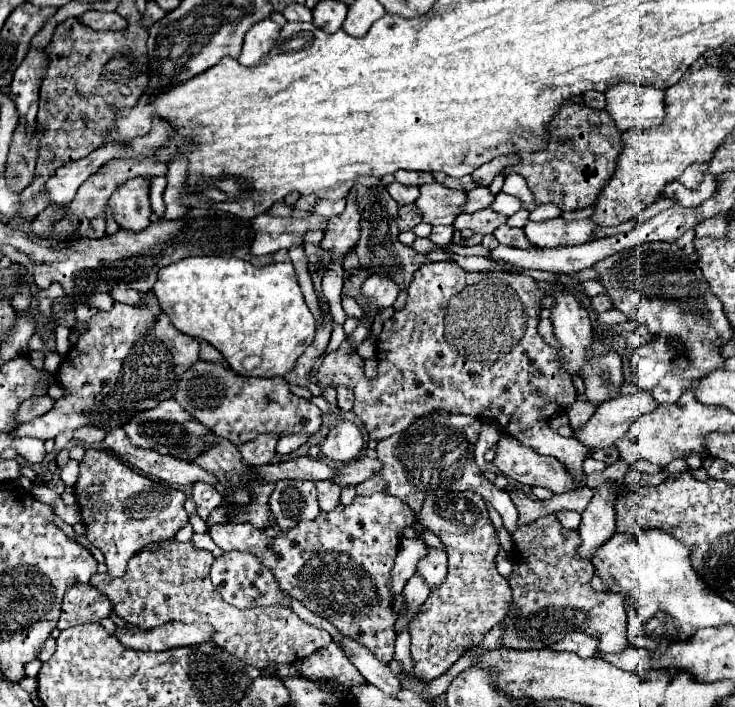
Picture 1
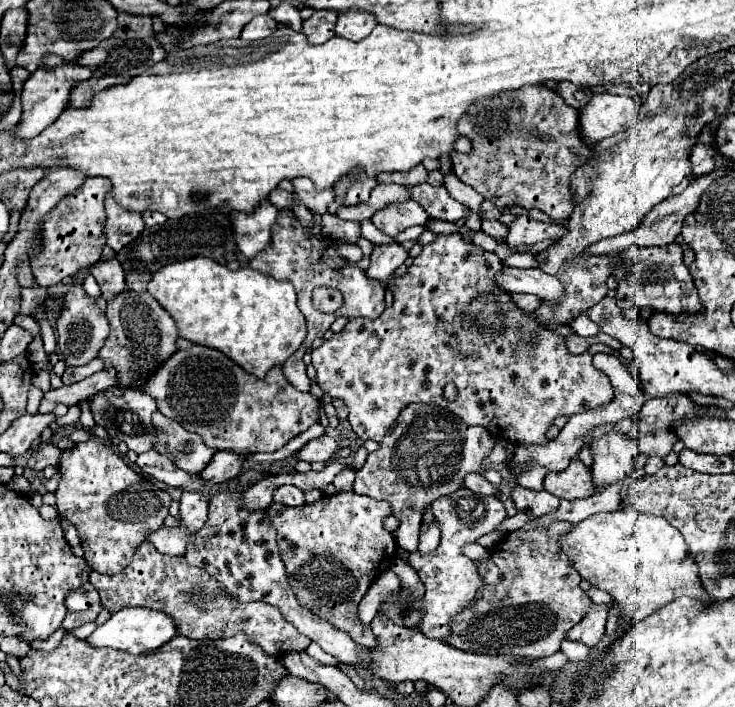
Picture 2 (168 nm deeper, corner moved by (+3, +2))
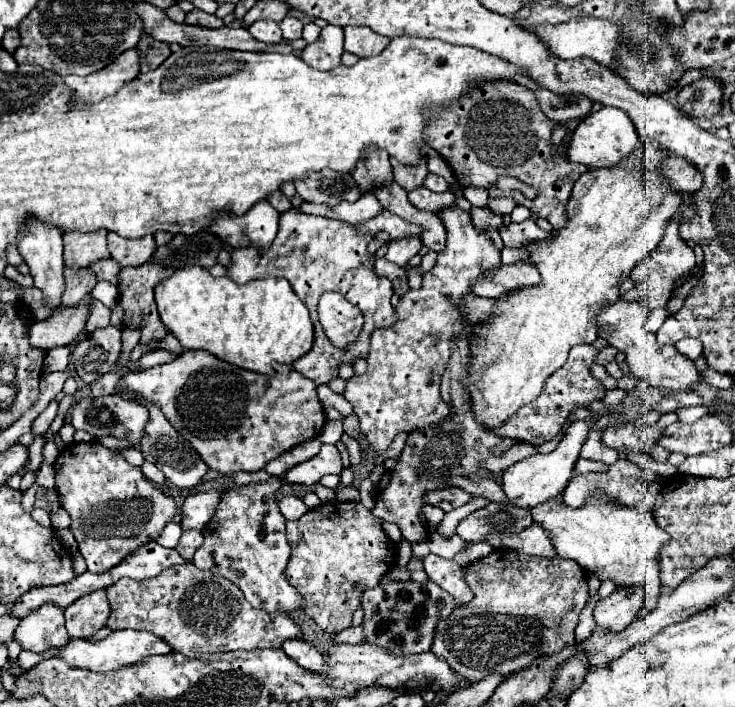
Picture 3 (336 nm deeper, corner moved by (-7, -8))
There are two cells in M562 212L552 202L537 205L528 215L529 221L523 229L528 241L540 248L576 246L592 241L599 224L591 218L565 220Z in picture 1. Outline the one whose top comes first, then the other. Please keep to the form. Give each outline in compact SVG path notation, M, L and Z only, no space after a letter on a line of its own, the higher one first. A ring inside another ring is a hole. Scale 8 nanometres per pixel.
M548 202L545 204L539 204L537 207L530 212L528 215L529 221L534 222L544 222L544 220L549 220L552 218L559 218L561 216L561 211L556 204Z
M562 216L544 220L528 221L524 233L528 241L540 248L557 248L557 246L576 246L592 241L599 224L591 218L583 220L565 220Z

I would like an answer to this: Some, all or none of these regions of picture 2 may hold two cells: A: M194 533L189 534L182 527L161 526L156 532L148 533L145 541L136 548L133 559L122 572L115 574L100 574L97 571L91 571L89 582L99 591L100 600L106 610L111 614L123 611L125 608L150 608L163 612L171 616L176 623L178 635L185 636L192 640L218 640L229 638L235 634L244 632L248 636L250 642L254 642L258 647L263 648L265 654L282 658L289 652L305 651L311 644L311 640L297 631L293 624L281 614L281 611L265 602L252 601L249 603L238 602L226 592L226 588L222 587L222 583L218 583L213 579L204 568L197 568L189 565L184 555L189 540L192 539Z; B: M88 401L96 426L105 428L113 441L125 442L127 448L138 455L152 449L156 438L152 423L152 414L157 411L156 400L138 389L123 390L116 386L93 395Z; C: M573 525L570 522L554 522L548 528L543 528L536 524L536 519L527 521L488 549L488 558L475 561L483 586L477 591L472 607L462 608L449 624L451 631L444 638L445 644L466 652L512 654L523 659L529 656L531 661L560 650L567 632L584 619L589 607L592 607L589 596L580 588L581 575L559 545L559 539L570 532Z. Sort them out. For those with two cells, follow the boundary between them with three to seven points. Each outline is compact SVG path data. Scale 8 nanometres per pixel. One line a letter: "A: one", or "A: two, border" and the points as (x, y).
A: two, border (145, 541), (151, 543), (162, 553), (183, 556)
B: one
C: one

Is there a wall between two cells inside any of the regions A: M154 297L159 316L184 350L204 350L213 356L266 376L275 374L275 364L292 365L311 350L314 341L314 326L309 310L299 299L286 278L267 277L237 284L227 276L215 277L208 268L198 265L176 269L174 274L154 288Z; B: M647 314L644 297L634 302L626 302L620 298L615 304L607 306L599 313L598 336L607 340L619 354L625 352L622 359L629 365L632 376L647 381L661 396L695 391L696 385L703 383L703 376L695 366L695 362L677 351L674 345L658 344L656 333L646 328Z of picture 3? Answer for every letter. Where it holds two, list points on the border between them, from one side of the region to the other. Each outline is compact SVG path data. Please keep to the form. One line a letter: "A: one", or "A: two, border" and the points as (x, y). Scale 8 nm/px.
A: one
B: one

